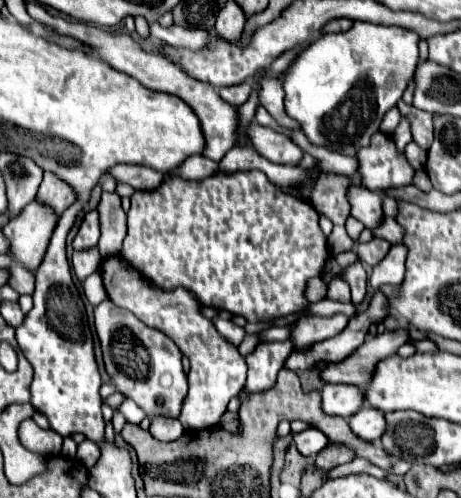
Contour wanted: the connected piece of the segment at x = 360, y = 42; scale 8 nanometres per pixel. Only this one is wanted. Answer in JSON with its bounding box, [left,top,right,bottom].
[284,21,418,157]

